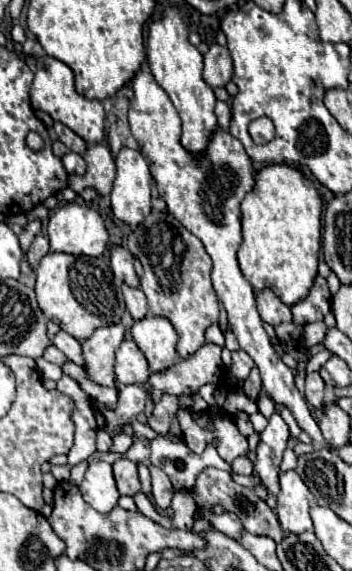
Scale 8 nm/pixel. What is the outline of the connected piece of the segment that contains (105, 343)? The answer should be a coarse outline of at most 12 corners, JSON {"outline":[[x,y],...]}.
{"outline":[[122,322],[102,326],[82,342],[86,374],[114,388],[114,354]]}

